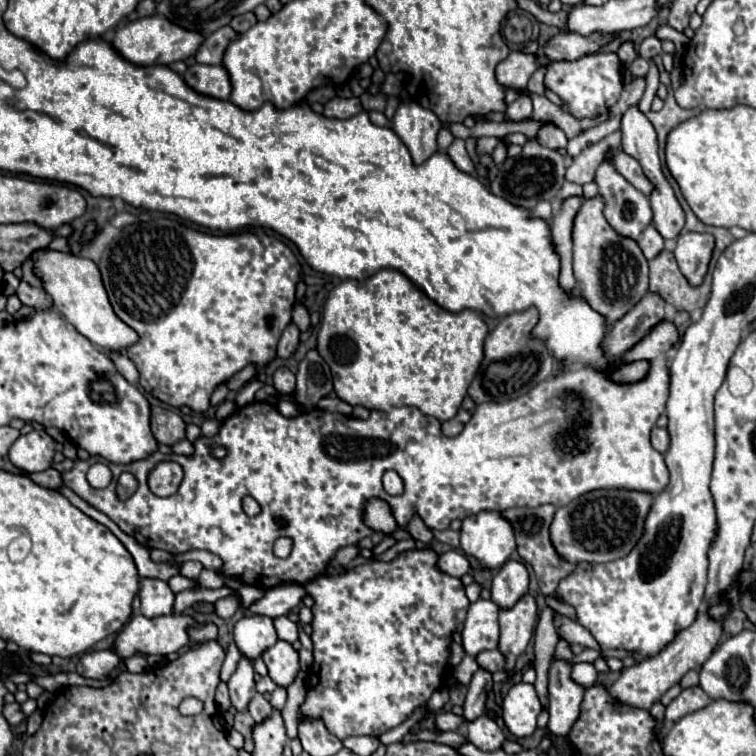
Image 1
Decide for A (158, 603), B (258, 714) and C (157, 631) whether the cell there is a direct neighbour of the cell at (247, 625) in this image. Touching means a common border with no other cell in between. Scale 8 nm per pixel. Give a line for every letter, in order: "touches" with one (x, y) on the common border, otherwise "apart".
A: apart
B: apart
C: apart

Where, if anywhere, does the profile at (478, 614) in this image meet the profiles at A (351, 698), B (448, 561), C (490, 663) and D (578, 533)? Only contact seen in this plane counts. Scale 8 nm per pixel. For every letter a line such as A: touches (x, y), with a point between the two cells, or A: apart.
A: touches (465, 617)
B: apart
C: touches (485, 650)
D: apart

